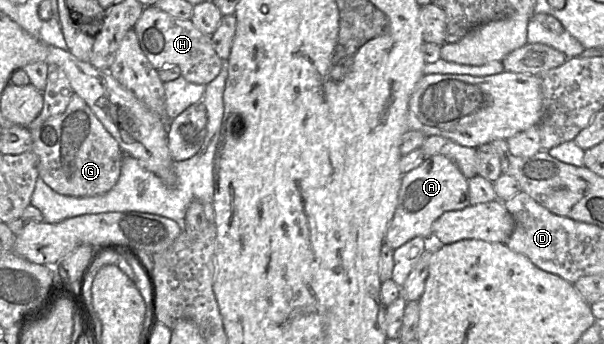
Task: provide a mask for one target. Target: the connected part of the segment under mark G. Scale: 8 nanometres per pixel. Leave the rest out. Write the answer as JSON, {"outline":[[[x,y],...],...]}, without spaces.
{"outline":[[[73,94],[64,112],[29,130],[31,151],[38,159],[39,177],[55,192],[73,197],[91,197],[105,194],[117,183],[125,153],[77,94]]]}

